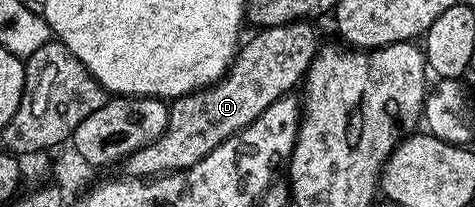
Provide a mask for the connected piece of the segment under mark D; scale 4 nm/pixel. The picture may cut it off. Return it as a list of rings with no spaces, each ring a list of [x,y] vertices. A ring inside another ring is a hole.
[[[307,20],[291,21],[278,27],[260,29],[239,46],[236,59],[228,72],[213,85],[175,98],[168,111],[166,131],[154,143],[134,151],[126,159],[127,176],[147,178],[194,167],[198,159],[210,155],[218,143],[242,131],[270,103],[289,96],[292,88],[303,82],[310,63],[316,57],[318,40]]]

